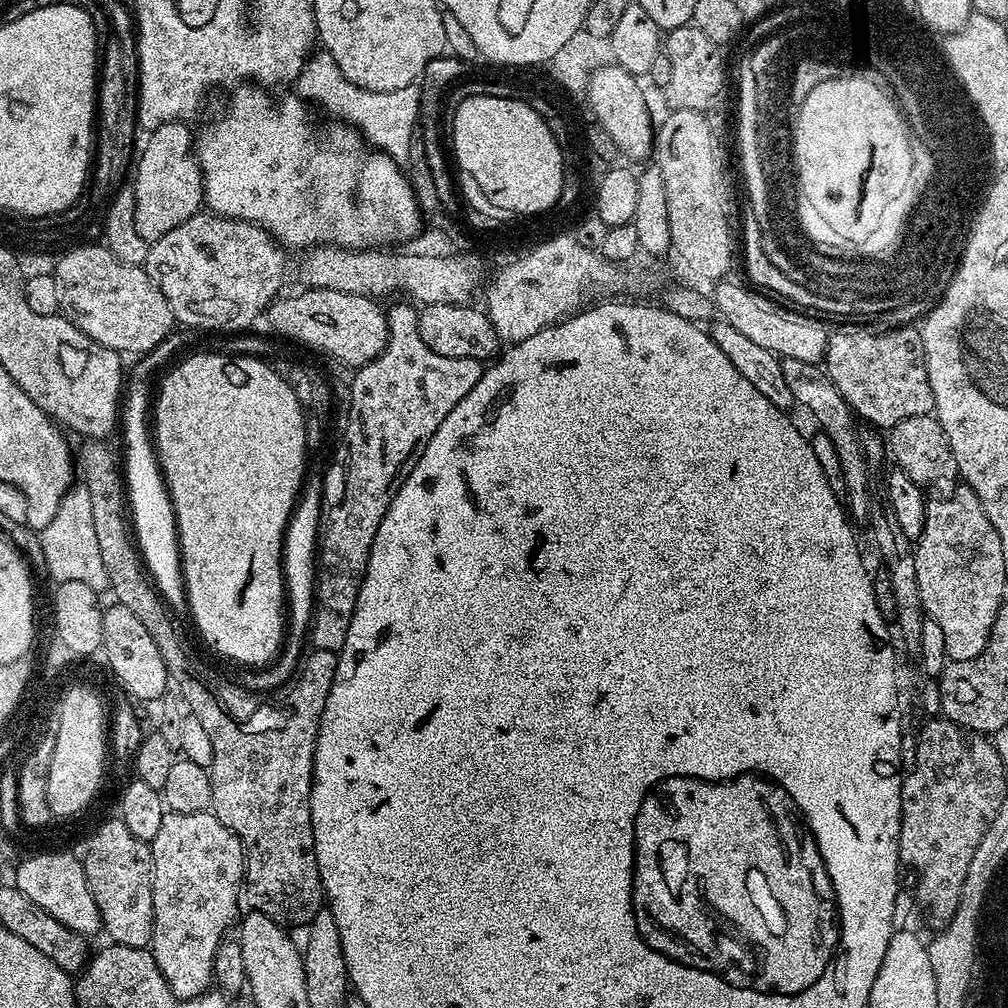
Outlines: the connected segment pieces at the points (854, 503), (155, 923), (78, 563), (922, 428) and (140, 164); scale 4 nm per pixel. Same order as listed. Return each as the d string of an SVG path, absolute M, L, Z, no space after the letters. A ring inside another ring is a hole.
M782 358L780 361L782 374L786 378L786 386L790 387L793 401L804 406L820 424L819 429L824 431L834 443L838 451L838 458L843 470L843 480L846 482L846 506L855 522L864 523L869 519L872 501L868 494L868 460L864 446L861 446L854 428L854 414L842 398L841 392L834 386L827 371L817 364L804 363L794 358Z
M165 811L158 834L150 842L150 851L154 898L150 951L166 986L177 1001L192 1000L209 991L214 980L214 954L229 935L228 927L237 923L236 903L241 903L244 883L244 847L240 839L226 826L222 826L222 822L218 822L211 811L198 814Z
M83 486L73 487L62 498L58 514L50 518L50 526L39 533L42 554L46 554L48 575L53 581L86 582L98 594L108 588L106 566L98 554L98 537L94 534L94 517L90 510L90 494Z
M935 415L906 418L892 427L887 436L888 448L896 459L895 467L903 470L914 483L936 498L948 496L957 488L958 462L954 462L954 450L950 450L950 442Z
M175 122L149 131L144 149L139 149L134 160L136 177L130 180L134 192L134 225L138 234L149 242L186 222L204 204L204 179L193 155L194 136L191 131L188 133L187 126L187 123Z

